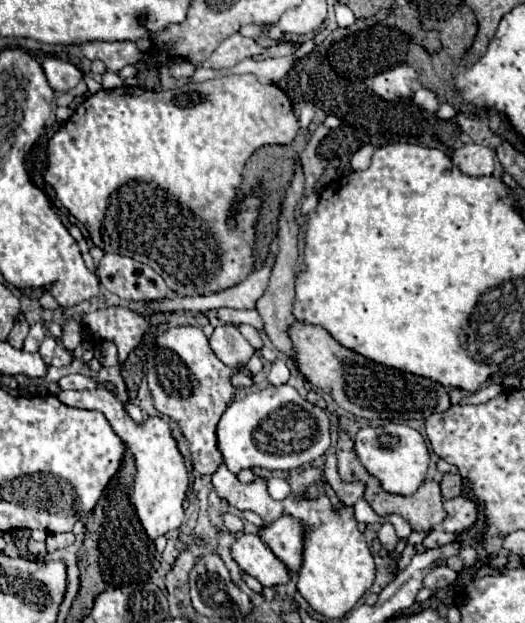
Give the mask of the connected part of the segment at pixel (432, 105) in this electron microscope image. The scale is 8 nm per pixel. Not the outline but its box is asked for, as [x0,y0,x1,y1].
[413,88,439,112]

